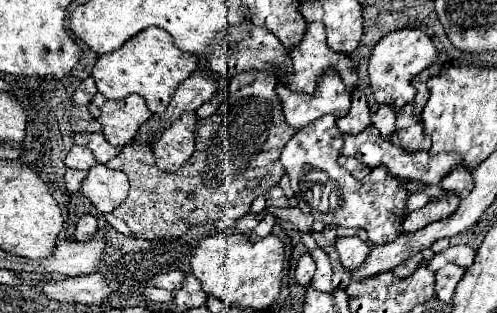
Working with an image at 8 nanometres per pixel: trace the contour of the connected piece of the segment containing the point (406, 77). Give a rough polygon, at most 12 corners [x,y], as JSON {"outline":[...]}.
{"outline":[[417,28],[389,32],[369,58],[375,100],[395,110],[415,98],[411,80],[437,62]]}

